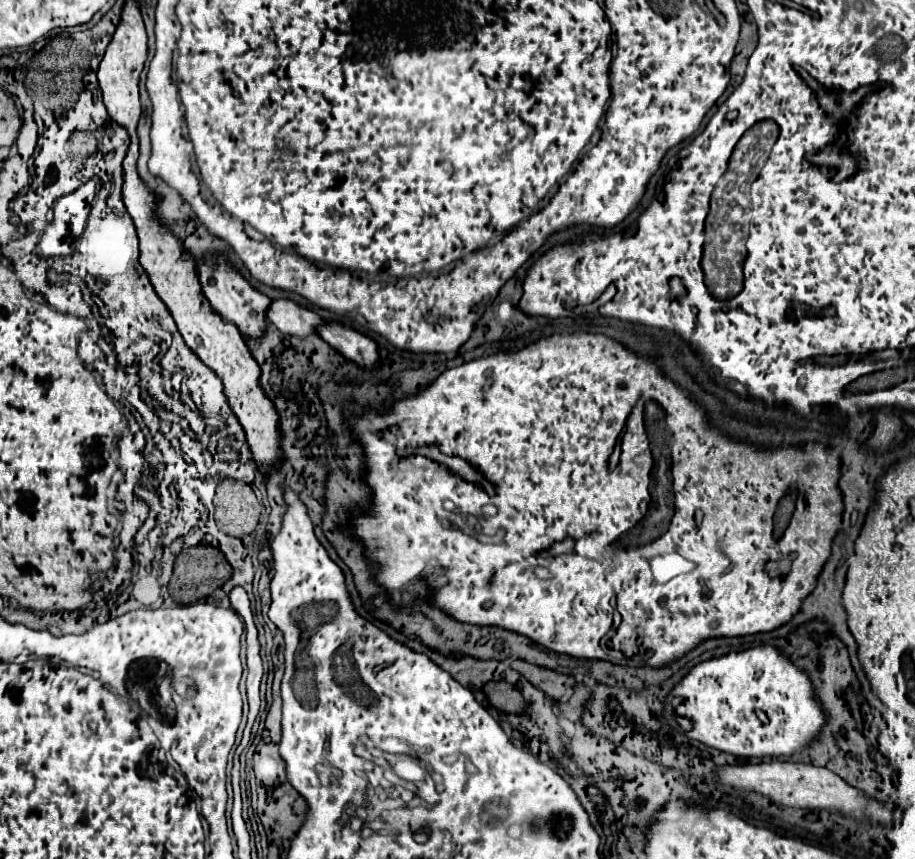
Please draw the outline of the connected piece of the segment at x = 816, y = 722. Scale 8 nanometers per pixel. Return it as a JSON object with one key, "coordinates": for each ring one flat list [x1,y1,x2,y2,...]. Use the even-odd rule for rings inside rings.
{"coordinates":[[772,646,750,648,744,652,726,654,726,656,702,662,700,666,696,666,690,672,690,676,686,676,676,686,674,692,676,692,676,696,686,698,686,702,676,708,676,714,686,716,694,722,694,728,690,732,686,732,686,736,692,736,692,740,698,740,706,746,738,746,738,754,788,756,800,748,804,748,808,742,812,742,820,734,820,730,826,722,826,714,822,712,820,704,812,696,810,678],[756,710,766,712,768,724,762,724,756,718]]}

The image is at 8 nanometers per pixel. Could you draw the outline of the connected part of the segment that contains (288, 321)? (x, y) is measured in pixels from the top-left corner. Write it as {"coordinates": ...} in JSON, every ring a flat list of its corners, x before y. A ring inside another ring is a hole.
{"coordinates":[[288,298,272,300,272,308,268,308,268,320,280,332,290,336,300,336,300,338,316,332,316,326,322,322,322,318,316,312]]}

